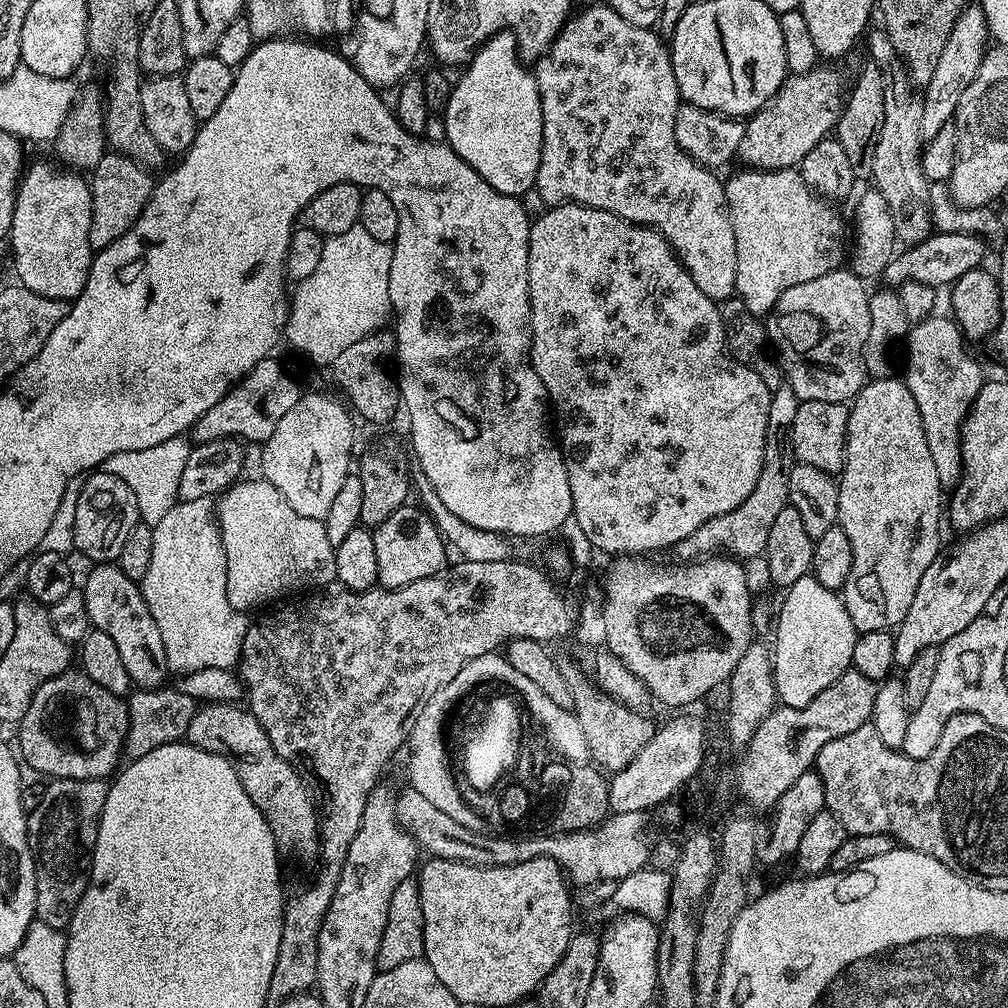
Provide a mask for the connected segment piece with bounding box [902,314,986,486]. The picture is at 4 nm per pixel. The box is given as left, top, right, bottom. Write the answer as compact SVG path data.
M933 314L922 322L911 325L906 337L908 344L908 361L904 364L902 379L910 394L914 394L914 403L918 406L918 414L922 418L922 434L926 434L926 446L930 446L930 454L934 457L934 466L938 470L941 485L956 486L964 471L962 454L960 453L960 431L968 412L972 409L974 398L978 398L978 390L986 383L986 375L976 360L968 357L963 332L956 321L947 315Z

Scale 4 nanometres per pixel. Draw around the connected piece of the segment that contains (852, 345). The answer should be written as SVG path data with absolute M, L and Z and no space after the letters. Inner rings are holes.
M841 266L822 274L822 278L790 286L768 313L767 339L776 347L787 387L797 400L842 404L855 400L864 387L864 347L870 338L867 286L853 271Z

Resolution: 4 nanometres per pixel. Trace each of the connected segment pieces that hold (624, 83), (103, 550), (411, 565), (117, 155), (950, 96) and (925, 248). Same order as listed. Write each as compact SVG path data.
M596 2L589 8L584 8L575 13L564 25L564 29L556 35L556 41L552 47L535 61L534 75L538 94L542 102L542 158L538 166L536 175L535 192L545 202L545 205L555 206L557 204L585 204L587 208L597 208L606 210L623 220L629 220L631 224L643 224L646 228L655 228L657 232L667 238L672 243L672 249L684 263L684 269L694 278L698 285L698 290L706 294L706 298L717 302L726 301L736 296L736 279L738 278L738 246L734 246L734 226L730 222L730 210L728 209L728 199L724 193L724 185L721 177L711 168L703 168L678 142L674 136L674 122L676 121L676 111L681 106L680 91L678 82L674 78L674 66L672 65L672 53L669 45L659 40L652 28L634 26L622 18L614 9L607 8L603 2Z
M103 470L93 471L80 484L78 502L71 508L70 515L74 518L75 551L80 551L86 559L92 560L88 562L119 561L122 545L126 543L130 530L134 530L140 520L136 499L130 486L126 486L122 478Z
M409 502L383 517L374 528L374 555L378 558L378 584L381 588L401 588L418 582L418 578L430 578L438 570L448 567L450 557L443 536L440 535L429 513L423 507Z
M105 151L104 156L90 172L90 187L92 189L92 221L90 222L90 246L99 250L110 246L142 214L146 202L154 187L154 176L149 169L138 162L126 158L121 152Z
M969 3L962 10L958 22L954 22L954 30L950 30L950 38L946 38L946 47L938 58L938 67L928 84L923 85L922 95L922 130L925 137L938 134L942 126L949 123L955 117L958 110L958 101L962 98L962 90L974 82L974 74L978 74L978 66L982 62L984 53L989 47L990 37L988 23L984 17L984 11L979 3Z
M934 232L924 240L920 240L919 243L911 245L904 252L899 251L891 260L884 270L882 275L883 281L887 281L890 286L899 286L906 281L918 281L923 285L930 285L935 288L949 287L954 281L966 274L967 270L979 268L983 265L983 258L988 251L987 243L983 237L970 233L944 233Z

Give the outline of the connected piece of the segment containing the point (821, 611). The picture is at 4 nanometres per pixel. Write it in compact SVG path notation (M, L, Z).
M809 574L798 578L783 593L784 605L780 608L780 617L776 620L776 644L774 643L774 667L772 673L776 679L776 694L779 703L785 708L804 708L806 702L814 702L830 682L834 682L847 668L852 667L854 642L858 635L854 622L846 610L843 599L833 589L822 586L816 577Z

